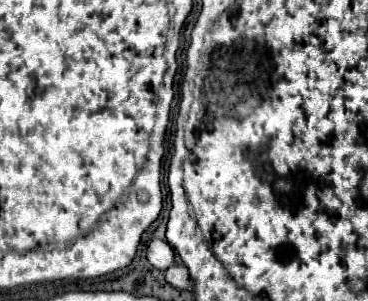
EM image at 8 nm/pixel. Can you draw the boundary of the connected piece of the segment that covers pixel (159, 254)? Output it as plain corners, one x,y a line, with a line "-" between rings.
151,240
147,248
147,260
157,268
157,270
167,270
175,264
175,252
165,240

